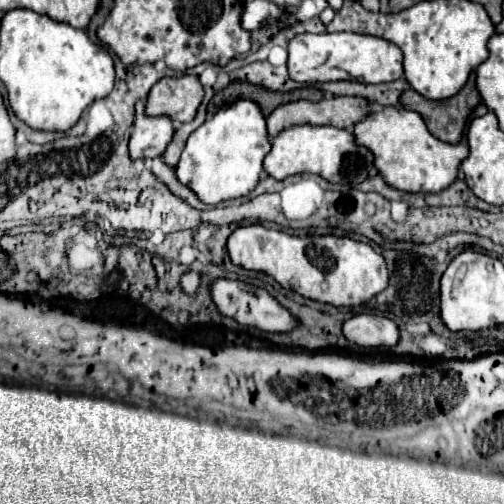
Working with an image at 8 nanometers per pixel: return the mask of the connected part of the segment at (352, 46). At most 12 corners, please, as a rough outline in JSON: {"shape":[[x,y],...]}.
{"shape":[[358,33],[296,35],[298,83],[390,83],[402,51]]}

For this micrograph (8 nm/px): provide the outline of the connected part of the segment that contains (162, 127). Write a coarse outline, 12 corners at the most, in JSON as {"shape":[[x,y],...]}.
{"shape":[[134,105],[130,159],[160,157],[174,135],[168,117]]}

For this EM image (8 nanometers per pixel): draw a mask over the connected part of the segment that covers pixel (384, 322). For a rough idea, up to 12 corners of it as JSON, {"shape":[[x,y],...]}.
{"shape":[[356,315],[344,337],[360,347],[394,347],[398,325],[380,315]]}

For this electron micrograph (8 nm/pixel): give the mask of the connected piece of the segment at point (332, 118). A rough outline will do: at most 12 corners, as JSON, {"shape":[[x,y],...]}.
{"shape":[[334,97],[276,107],[268,137],[292,125],[352,129],[368,115],[368,101]]}

